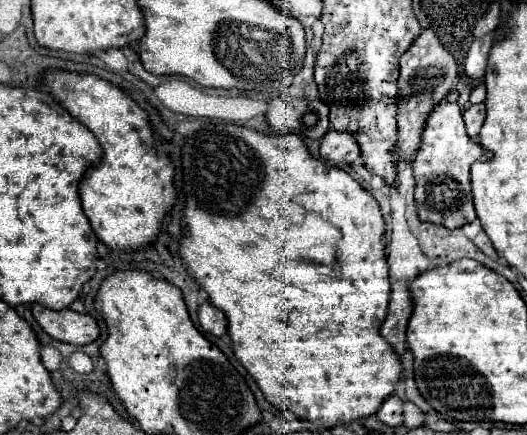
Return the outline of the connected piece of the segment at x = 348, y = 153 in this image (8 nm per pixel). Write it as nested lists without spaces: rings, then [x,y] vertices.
[[[330,130],[320,140],[320,156],[334,164],[354,164],[360,158],[360,148],[348,132]]]

